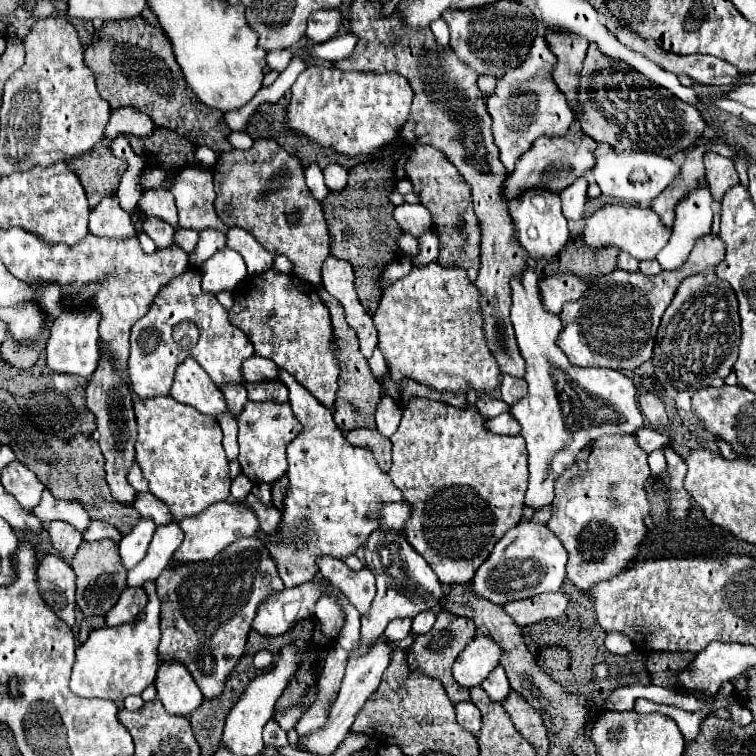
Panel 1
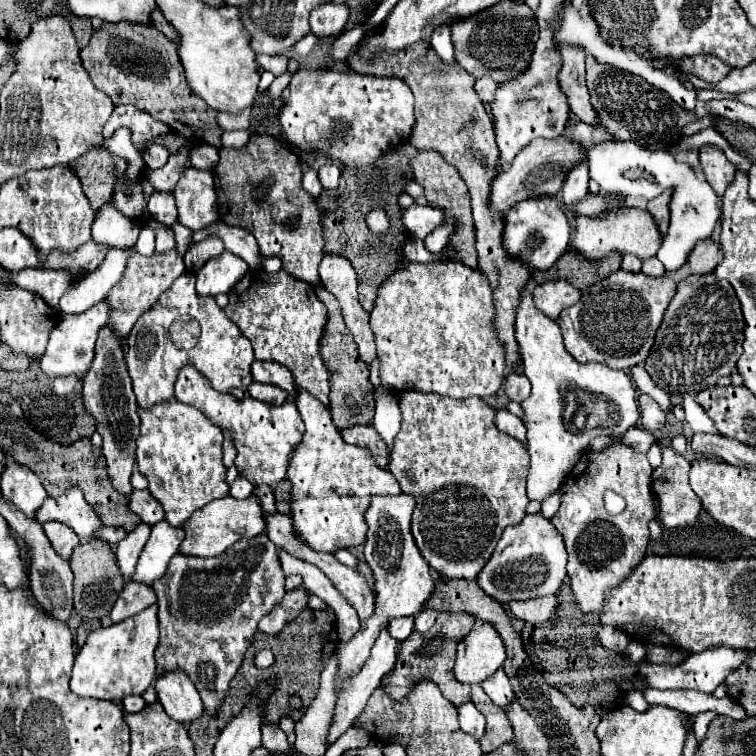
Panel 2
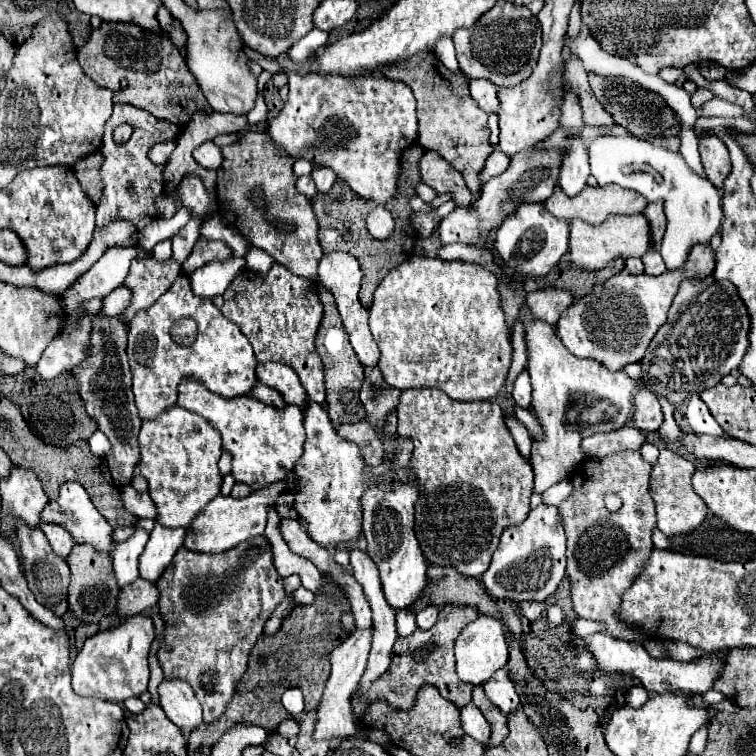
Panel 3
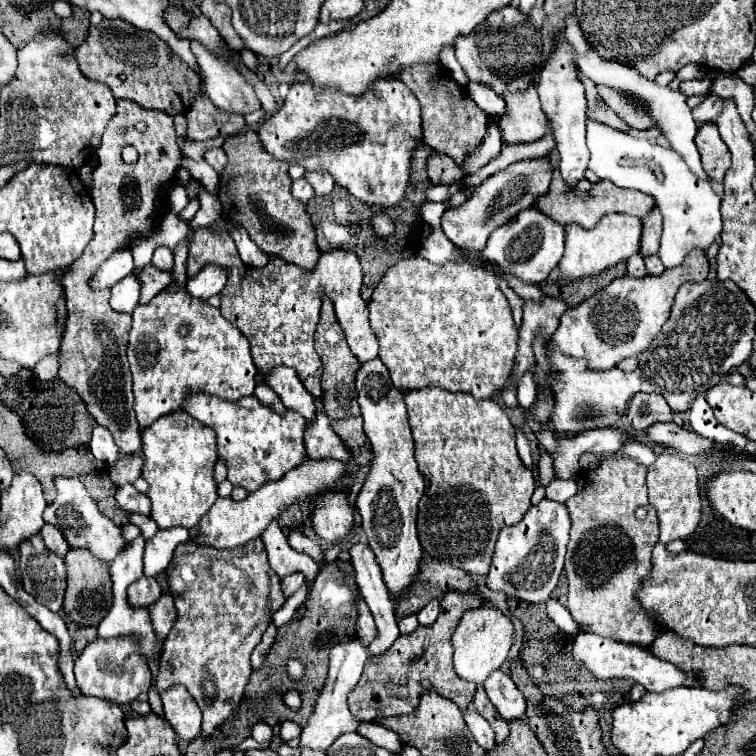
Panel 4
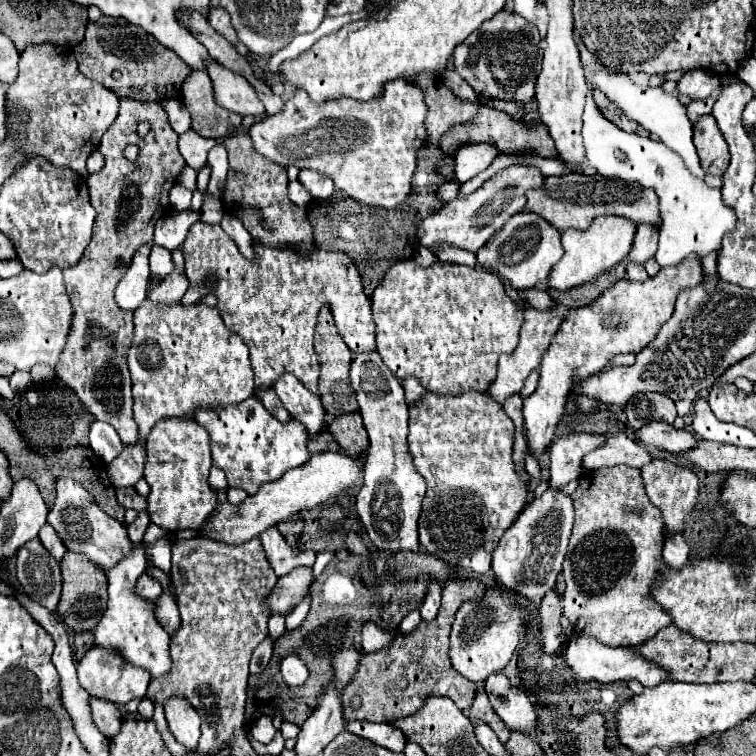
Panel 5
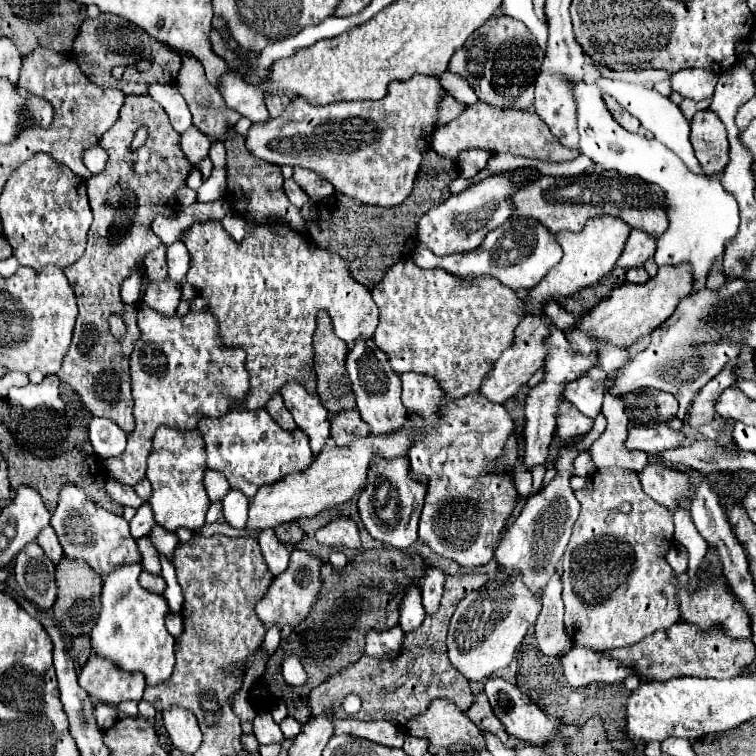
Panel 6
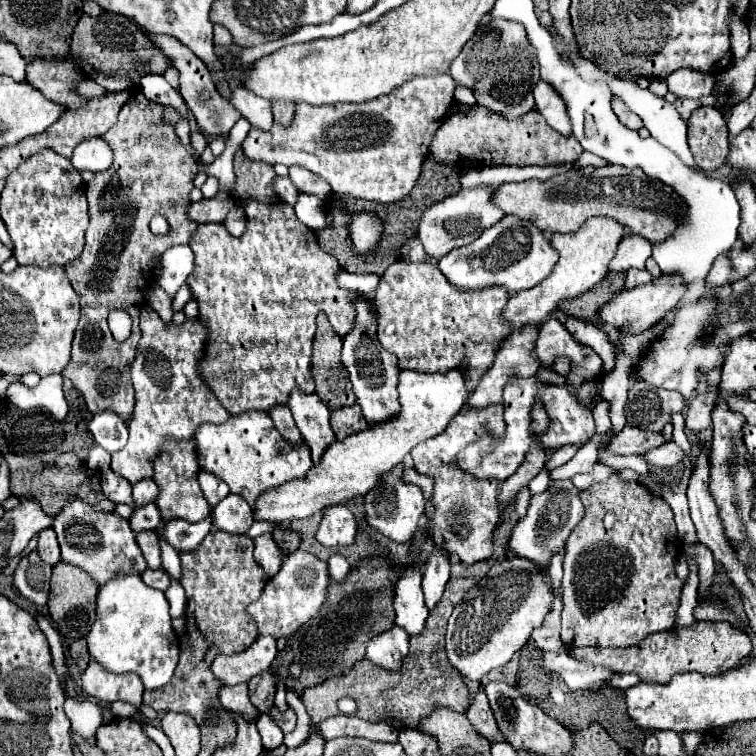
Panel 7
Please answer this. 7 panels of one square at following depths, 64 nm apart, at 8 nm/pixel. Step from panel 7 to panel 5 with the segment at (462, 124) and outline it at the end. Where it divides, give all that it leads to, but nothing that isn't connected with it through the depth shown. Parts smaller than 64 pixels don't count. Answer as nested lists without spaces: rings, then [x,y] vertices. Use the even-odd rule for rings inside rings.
[[[482,106],[480,114],[474,118],[474,124],[466,124],[466,126],[456,126],[450,130],[448,136],[442,138],[442,152],[446,154],[454,154],[462,144],[478,144],[478,142],[486,142],[486,140],[494,140],[500,152],[514,152],[514,150],[522,150],[522,148],[532,148],[536,156],[556,156],[556,148],[554,142],[546,130],[544,124],[536,124],[532,130],[528,130],[526,126],[520,126],[520,122],[516,122],[510,114]]]

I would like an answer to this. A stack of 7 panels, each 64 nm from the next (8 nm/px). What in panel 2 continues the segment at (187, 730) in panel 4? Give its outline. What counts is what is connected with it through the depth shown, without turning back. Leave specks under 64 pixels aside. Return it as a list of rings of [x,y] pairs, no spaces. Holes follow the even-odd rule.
[[[182,670],[164,672],[154,682],[154,688],[156,688],[158,700],[164,706],[164,710],[168,712],[168,716],[172,716],[174,720],[178,720],[182,724],[190,724],[204,712],[196,686]]]

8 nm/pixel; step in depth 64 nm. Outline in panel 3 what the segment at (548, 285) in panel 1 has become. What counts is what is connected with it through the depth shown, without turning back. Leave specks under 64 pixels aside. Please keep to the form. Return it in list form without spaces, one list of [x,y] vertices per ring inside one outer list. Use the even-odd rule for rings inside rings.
[[[546,286],[542,290],[534,290],[526,296],[526,306],[538,318],[544,318],[548,324],[556,324],[560,314],[574,304],[574,296],[568,290]]]

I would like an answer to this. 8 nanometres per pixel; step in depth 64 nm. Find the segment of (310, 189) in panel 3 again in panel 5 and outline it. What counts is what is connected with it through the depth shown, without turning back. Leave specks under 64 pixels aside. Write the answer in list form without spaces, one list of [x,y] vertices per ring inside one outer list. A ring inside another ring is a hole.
[[[298,180],[288,184],[288,192],[290,192],[290,200],[292,200],[296,206],[300,206],[300,208],[306,208],[306,206],[310,204],[310,200],[312,200],[310,192],[304,190],[304,186],[302,186]]]

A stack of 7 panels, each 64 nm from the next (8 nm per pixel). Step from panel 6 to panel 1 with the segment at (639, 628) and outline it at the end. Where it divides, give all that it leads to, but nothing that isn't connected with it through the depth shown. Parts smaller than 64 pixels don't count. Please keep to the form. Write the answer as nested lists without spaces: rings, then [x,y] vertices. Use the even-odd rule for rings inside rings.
[[[612,434],[588,442],[576,462],[556,478],[554,512],[546,526],[568,550],[566,574],[580,592],[618,574],[636,556],[636,546],[644,540],[646,530],[642,518],[650,512],[644,492],[648,478],[646,452],[638,446],[636,436],[628,434]],[[608,500],[616,500],[618,508],[608,508]]]

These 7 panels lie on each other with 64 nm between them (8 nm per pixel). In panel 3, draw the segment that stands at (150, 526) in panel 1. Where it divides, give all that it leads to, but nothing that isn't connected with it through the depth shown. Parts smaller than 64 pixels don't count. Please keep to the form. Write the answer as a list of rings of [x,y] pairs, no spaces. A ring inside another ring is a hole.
[[[136,528],[134,534],[126,542],[116,544],[112,552],[112,560],[114,560],[114,572],[116,572],[120,588],[128,586],[130,582],[138,578],[138,558],[146,542],[148,542],[148,530]]]

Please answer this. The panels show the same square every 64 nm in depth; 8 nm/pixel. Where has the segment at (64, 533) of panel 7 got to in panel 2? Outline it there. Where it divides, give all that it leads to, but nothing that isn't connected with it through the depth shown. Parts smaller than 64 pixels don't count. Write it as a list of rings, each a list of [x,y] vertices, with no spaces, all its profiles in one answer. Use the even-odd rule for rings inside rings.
[[[70,488],[58,498],[46,498],[44,504],[36,512],[38,522],[66,522],[80,538],[92,538],[94,530],[102,526],[102,522],[96,518],[94,510],[84,500],[84,494],[80,488]]]

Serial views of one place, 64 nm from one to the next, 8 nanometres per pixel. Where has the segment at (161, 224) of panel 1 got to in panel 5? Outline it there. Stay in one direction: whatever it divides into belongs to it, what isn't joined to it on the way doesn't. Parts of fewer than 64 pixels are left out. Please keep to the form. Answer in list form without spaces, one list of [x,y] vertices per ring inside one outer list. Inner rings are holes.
[[[156,248],[150,254],[150,272],[158,274],[158,276],[168,276],[172,270],[174,270],[172,252],[166,248]]]

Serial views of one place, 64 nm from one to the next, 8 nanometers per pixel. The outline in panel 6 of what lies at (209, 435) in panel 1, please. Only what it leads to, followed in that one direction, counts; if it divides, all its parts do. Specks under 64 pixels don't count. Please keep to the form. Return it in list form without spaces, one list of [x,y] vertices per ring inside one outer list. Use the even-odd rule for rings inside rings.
[[[160,426],[152,438],[152,454],[148,456],[146,478],[152,484],[152,496],[148,500],[156,524],[166,530],[190,528],[196,530],[204,524],[206,512],[210,508],[210,498],[204,488],[206,472],[206,450],[204,438],[198,428],[194,430],[176,430],[170,426]],[[164,486],[166,492],[164,492]]]

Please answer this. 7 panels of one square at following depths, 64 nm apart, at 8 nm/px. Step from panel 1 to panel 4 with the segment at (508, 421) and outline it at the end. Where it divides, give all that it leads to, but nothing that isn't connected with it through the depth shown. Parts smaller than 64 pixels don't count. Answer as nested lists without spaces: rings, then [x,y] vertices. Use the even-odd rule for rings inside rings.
[[[516,428],[516,448],[518,448],[518,454],[520,454],[522,462],[524,462],[530,470],[534,470],[534,468],[536,468],[536,462],[534,462],[532,452],[530,452],[530,442],[528,442],[528,438],[524,436],[524,432],[522,432],[520,428]]]

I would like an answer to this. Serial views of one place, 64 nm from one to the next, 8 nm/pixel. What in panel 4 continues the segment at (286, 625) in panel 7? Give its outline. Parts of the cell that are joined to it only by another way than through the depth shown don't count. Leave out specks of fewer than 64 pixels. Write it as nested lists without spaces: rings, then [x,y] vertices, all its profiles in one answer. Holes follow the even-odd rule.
[[[290,574],[288,578],[282,578],[282,590],[284,590],[286,596],[296,592],[302,584],[304,584],[304,576],[302,574]]]

